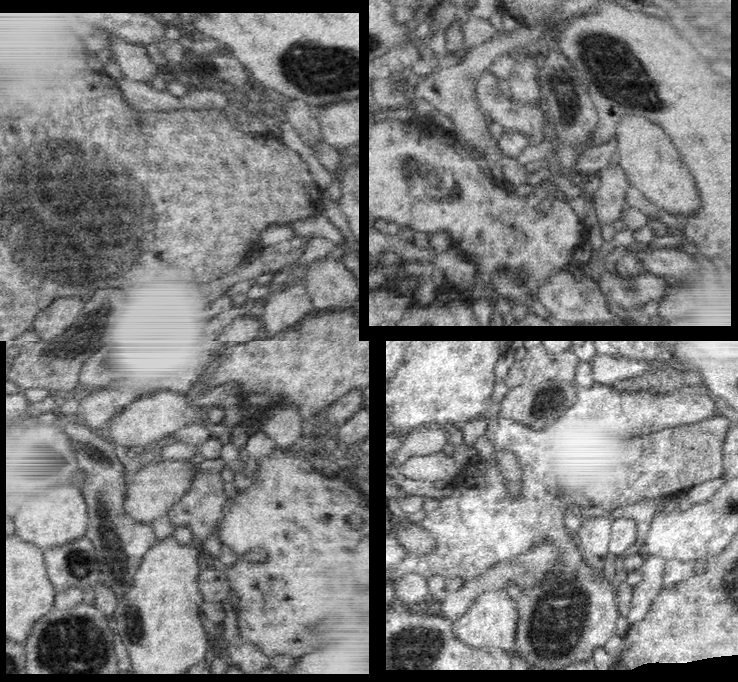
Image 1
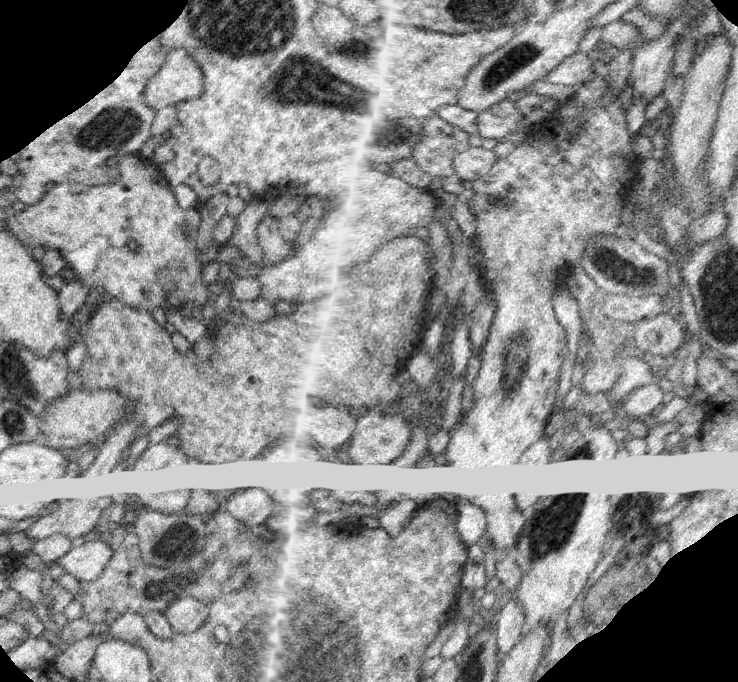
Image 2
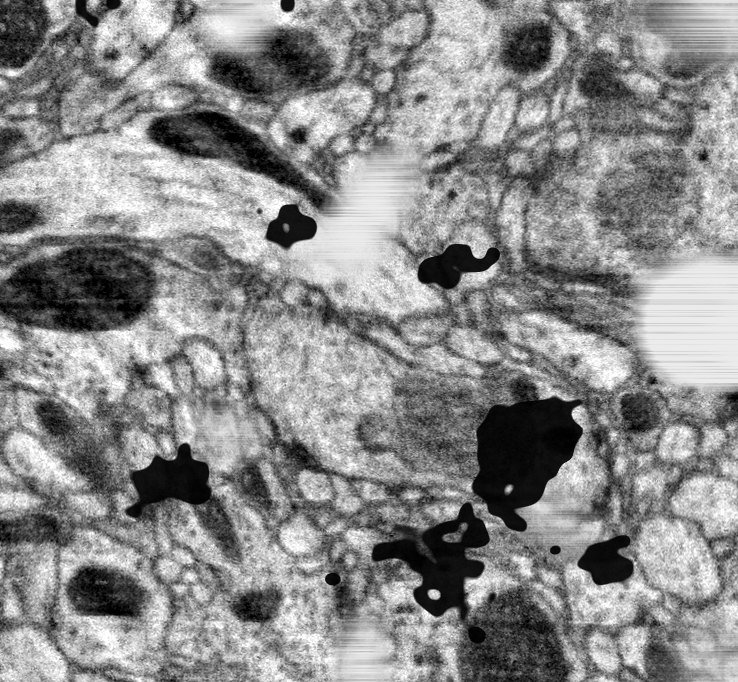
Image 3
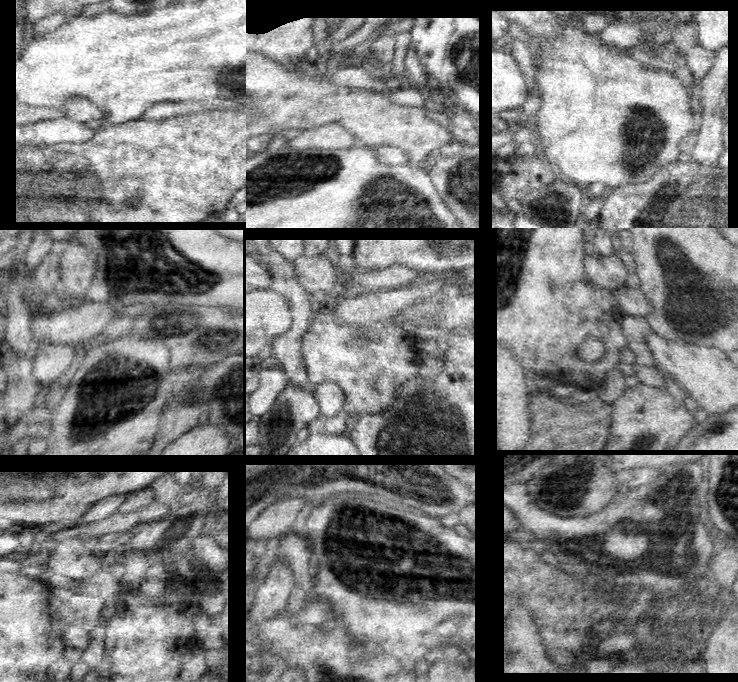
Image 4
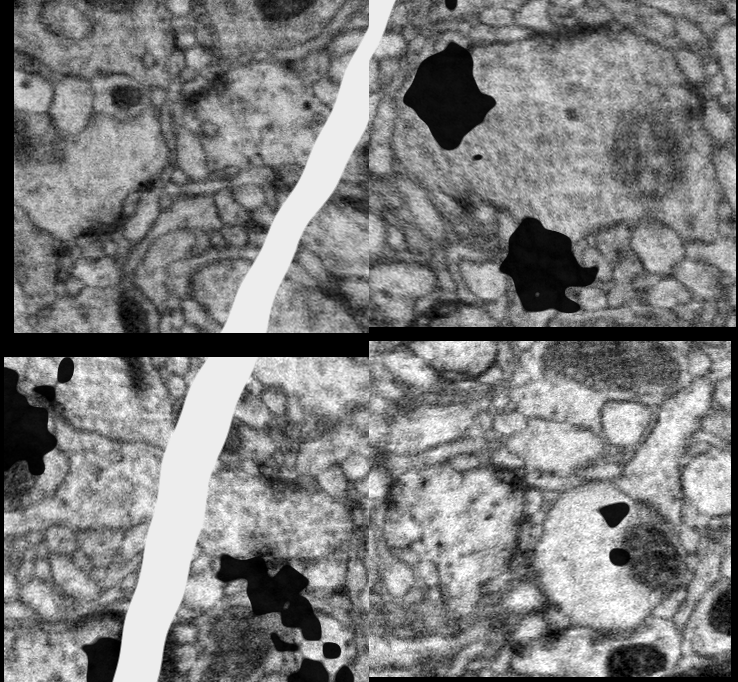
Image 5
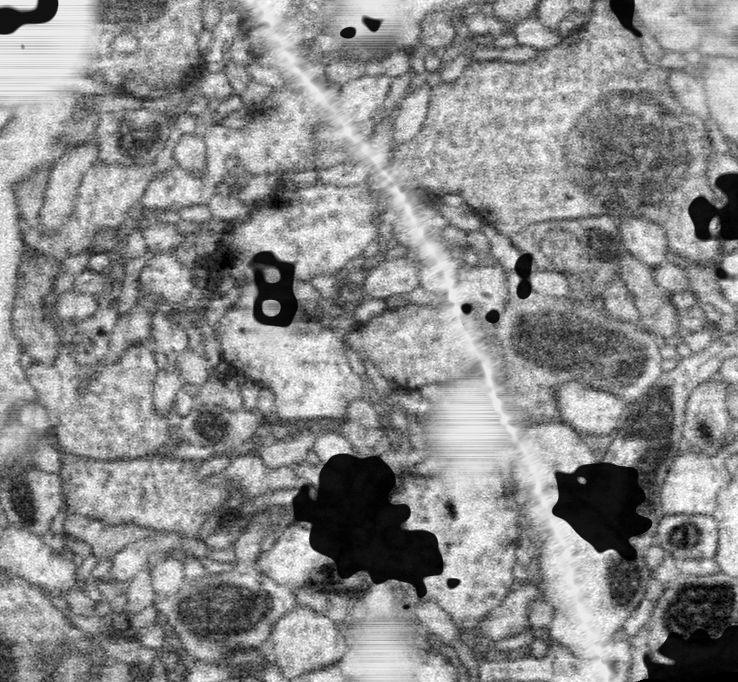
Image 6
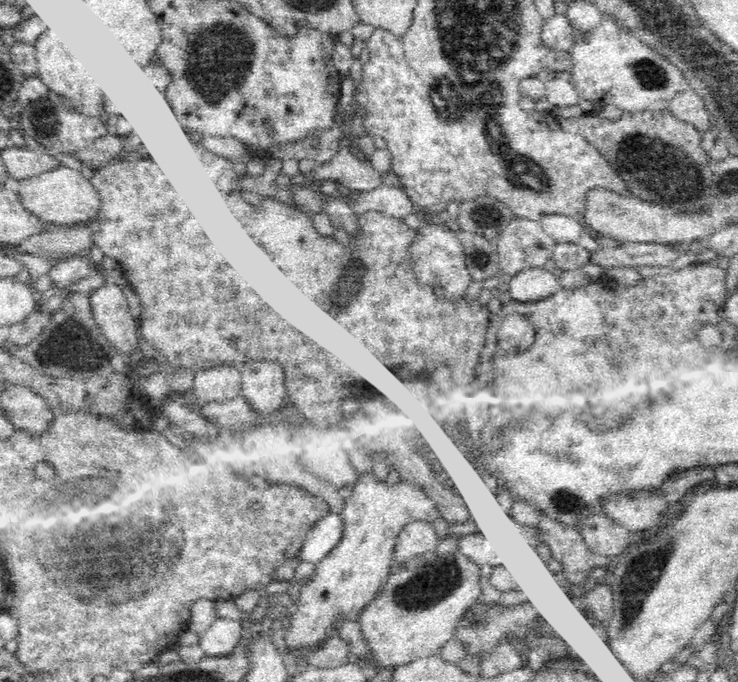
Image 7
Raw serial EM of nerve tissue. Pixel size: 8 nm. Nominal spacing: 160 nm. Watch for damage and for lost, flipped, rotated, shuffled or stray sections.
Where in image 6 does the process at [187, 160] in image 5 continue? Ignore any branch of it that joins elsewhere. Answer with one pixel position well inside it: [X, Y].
[191, 153]

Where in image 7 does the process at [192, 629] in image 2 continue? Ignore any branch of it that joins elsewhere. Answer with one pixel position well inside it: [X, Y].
[29, 414]

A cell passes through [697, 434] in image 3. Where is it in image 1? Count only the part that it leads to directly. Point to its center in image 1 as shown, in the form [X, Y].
[10, 408]

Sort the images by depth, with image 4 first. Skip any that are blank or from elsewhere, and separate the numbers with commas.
4, 3, 7, 2, 1, 6, 5

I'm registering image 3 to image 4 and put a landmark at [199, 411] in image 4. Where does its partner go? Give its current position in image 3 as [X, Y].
[38, 635]

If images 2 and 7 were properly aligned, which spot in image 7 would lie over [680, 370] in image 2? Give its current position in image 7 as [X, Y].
[585, 570]

